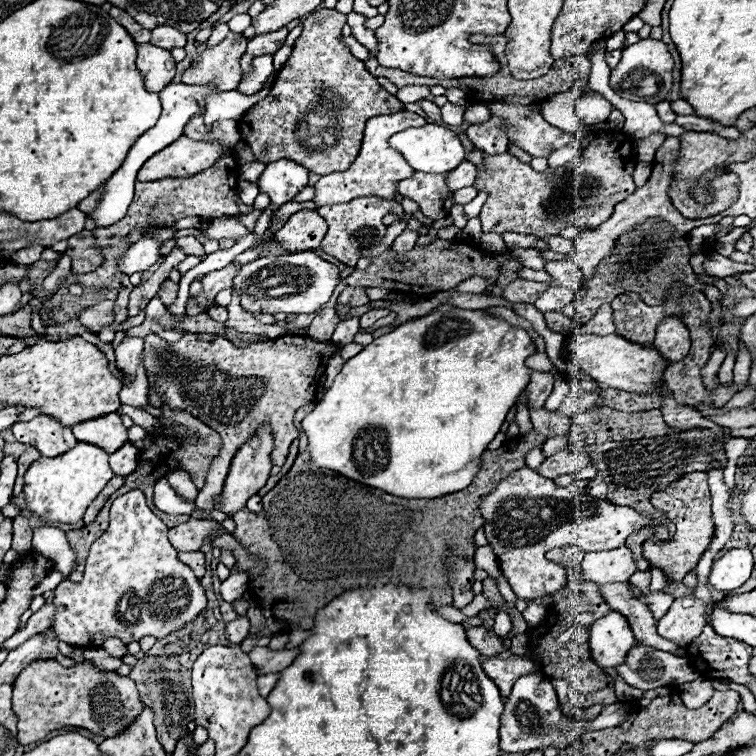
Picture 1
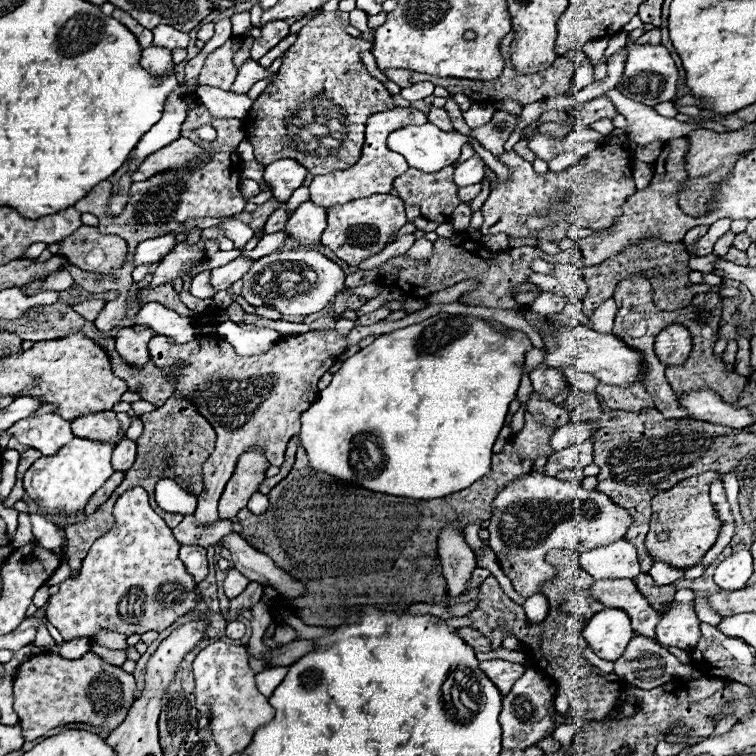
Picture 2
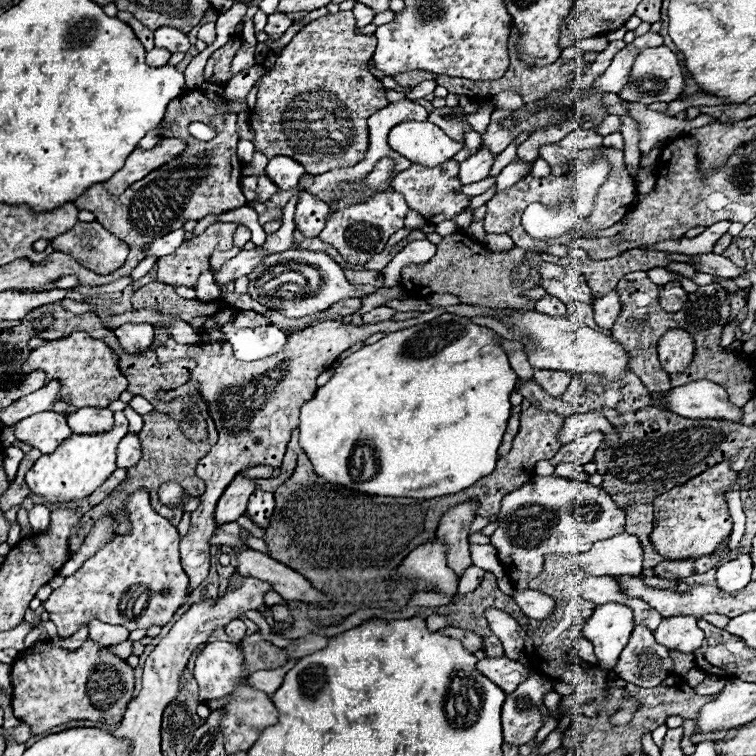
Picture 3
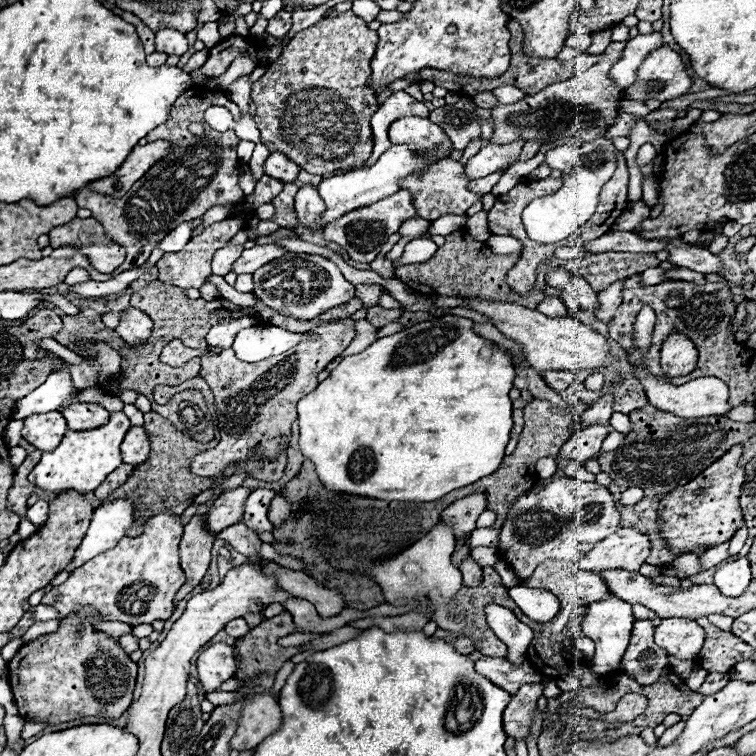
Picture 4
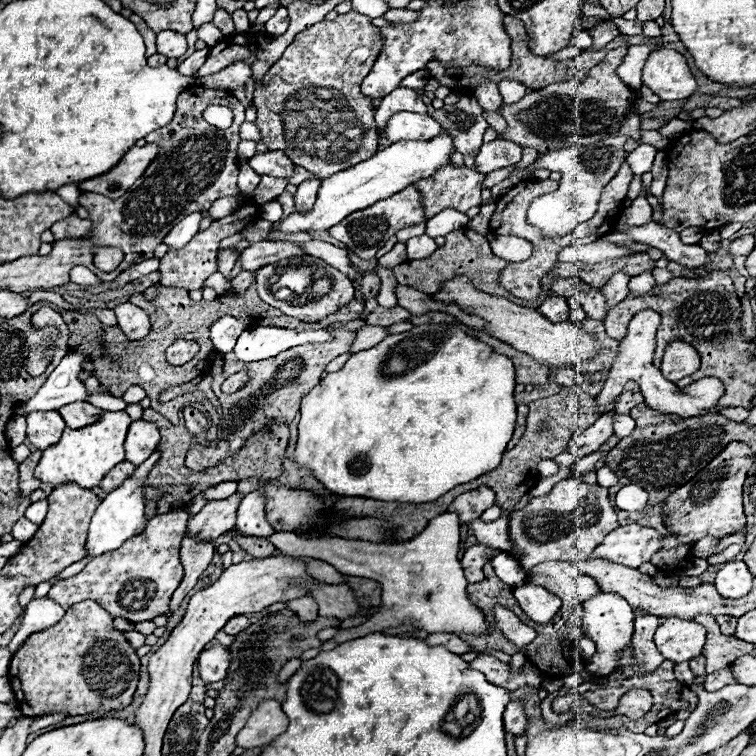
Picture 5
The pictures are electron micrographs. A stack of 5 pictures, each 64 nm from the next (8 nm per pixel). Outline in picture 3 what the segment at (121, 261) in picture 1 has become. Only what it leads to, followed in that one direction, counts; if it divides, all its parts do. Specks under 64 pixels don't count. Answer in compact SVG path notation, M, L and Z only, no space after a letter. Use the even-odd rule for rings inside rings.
M180 228L180 230L176 230L176 232L170 232L168 236L164 236L164 238L160 238L160 240L154 240L152 244L148 244L148 248L146 248L146 256L166 256L166 254L172 254L172 252L176 252L178 248L180 248L180 244L184 242L184 236L186 236L186 230L184 228Z

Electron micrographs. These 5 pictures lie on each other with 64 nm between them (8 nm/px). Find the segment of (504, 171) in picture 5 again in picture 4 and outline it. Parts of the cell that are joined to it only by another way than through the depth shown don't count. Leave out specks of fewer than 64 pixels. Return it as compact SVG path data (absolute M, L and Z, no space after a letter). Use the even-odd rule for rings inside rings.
M498 170L498 172L492 172L492 174L484 176L484 178L478 178L478 180L474 180L474 182L470 184L470 188L472 188L474 192L486 194L486 192L490 192L492 186L502 178L502 174L504 174L504 170Z

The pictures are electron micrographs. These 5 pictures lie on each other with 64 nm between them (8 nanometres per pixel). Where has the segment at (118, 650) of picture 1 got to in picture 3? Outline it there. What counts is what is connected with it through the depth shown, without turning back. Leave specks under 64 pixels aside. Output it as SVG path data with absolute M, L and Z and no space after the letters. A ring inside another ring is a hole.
M96 618L90 620L88 624L90 628L90 636L92 640L100 642L100 644L106 644L106 646L116 646L120 642L124 642L128 638L128 630L124 626L116 626L116 624L106 624L106 622L100 622Z

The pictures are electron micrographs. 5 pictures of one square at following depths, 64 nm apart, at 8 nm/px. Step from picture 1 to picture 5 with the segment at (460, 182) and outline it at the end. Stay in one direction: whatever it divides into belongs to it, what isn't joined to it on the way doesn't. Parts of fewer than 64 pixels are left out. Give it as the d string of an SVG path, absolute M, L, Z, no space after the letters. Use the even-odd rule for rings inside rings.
M494 140L480 148L476 156L476 170L482 174L514 166L522 158L522 146L510 140Z

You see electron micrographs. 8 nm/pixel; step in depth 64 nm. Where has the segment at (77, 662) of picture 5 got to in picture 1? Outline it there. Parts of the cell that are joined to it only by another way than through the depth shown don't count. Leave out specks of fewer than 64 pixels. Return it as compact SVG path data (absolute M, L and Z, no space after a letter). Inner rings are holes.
M36 660L28 664L14 682L12 710L18 716L18 742L22 746L32 744L44 738L48 732L64 726L80 726L108 738L114 736L120 728L126 728L136 718L136 712L140 712L140 708L142 708L142 700L138 696L136 684L128 676L120 676L116 672L102 672L88 660L78 662L70 668L58 664L56 660Z

